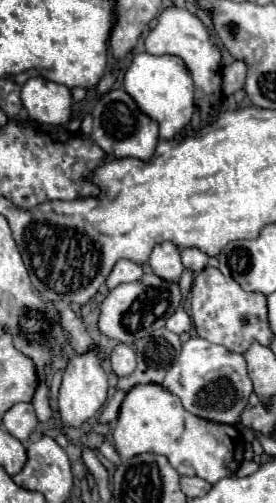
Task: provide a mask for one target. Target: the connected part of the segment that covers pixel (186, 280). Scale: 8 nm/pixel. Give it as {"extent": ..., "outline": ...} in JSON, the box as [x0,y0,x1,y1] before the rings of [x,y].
{"extent":[180,271,192,305],"outline":[[[184,271],[182,277],[180,277],[180,287],[182,287],[182,303],[180,305],[186,305],[188,303],[188,295],[190,295],[190,285],[192,285],[192,271]]]}

